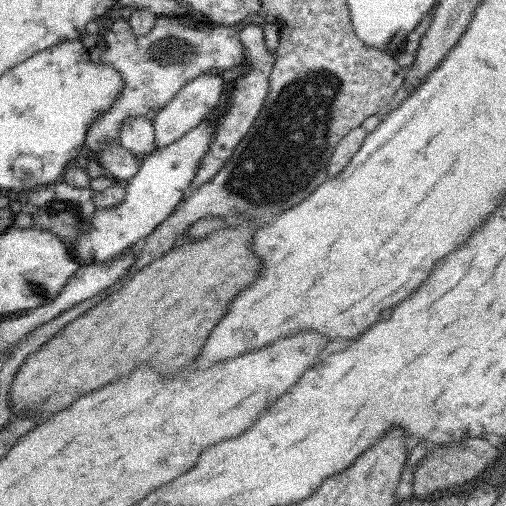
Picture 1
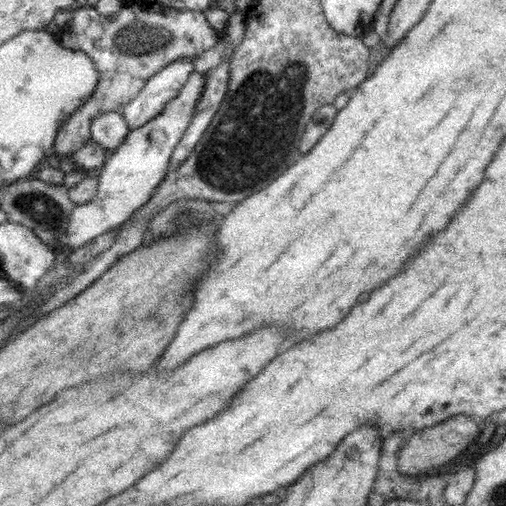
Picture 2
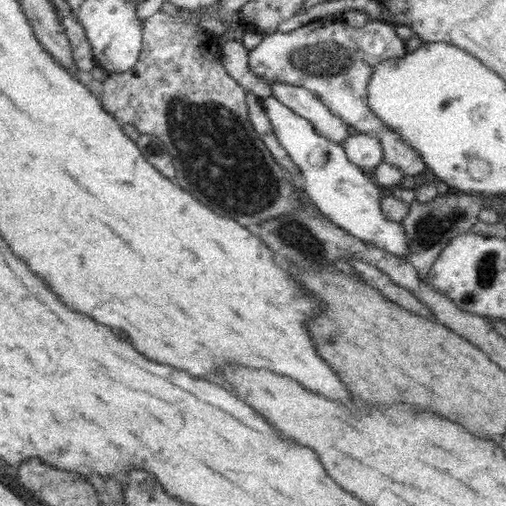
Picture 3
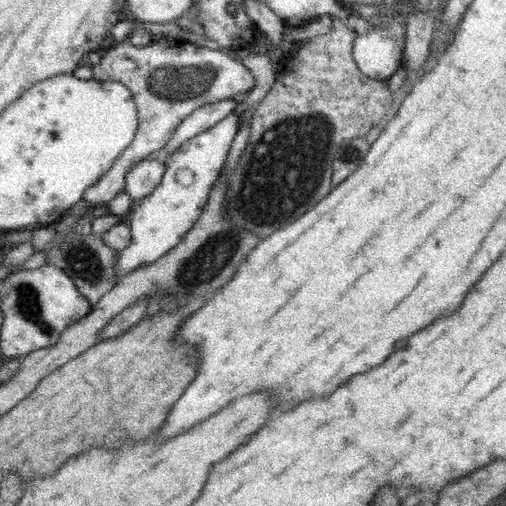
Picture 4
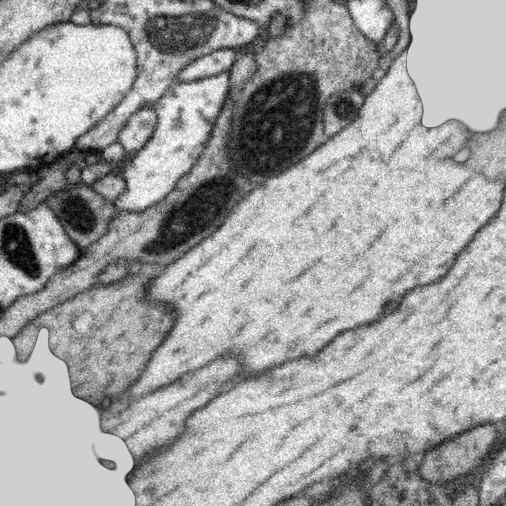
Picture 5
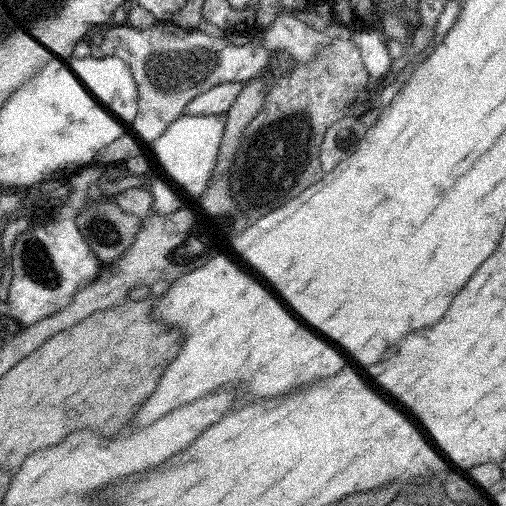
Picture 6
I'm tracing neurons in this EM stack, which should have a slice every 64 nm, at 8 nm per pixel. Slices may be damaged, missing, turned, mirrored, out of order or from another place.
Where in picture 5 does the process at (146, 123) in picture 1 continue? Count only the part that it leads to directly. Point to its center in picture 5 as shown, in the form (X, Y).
(137, 132)

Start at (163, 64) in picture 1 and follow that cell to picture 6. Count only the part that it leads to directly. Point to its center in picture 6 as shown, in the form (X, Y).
(171, 66)

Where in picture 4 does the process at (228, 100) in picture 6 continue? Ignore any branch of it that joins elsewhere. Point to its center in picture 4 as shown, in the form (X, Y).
(207, 117)

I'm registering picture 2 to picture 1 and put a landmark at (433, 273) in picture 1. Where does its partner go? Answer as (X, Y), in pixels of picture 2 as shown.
(407, 251)

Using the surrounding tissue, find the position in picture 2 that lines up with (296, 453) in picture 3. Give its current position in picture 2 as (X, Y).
(200, 431)

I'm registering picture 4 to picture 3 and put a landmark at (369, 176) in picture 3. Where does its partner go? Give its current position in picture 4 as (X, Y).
(137, 200)

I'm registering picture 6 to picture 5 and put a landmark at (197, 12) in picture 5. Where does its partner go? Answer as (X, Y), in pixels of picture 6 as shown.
(197, 47)

